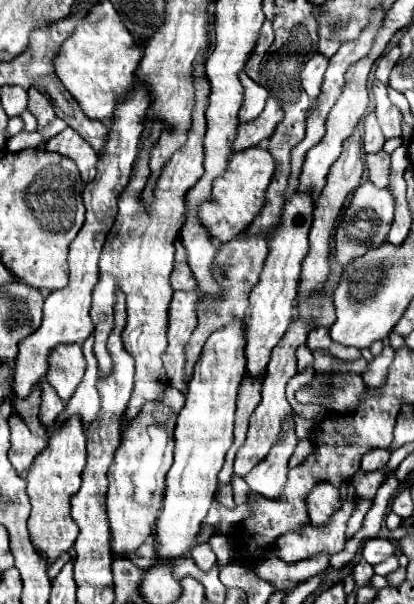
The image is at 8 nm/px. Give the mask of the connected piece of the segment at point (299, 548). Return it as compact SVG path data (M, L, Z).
M350 483L340 487L342 493L342 509L332 515L326 527L318 529L314 525L306 525L300 533L282 535L276 541L276 557L284 563L296 563L302 559L310 559L318 553L338 553L346 547L346 521L354 511L354 491Z

